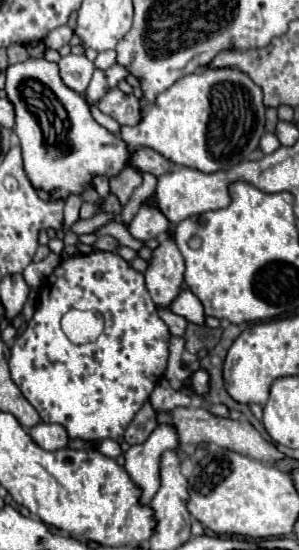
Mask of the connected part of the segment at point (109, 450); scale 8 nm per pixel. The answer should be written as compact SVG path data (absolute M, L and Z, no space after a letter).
M102 440L100 442L100 446L98 446L98 450L104 454L104 456L108 456L108 458L118 458L120 456L120 446L118 446L118 442L110 442L110 440Z

